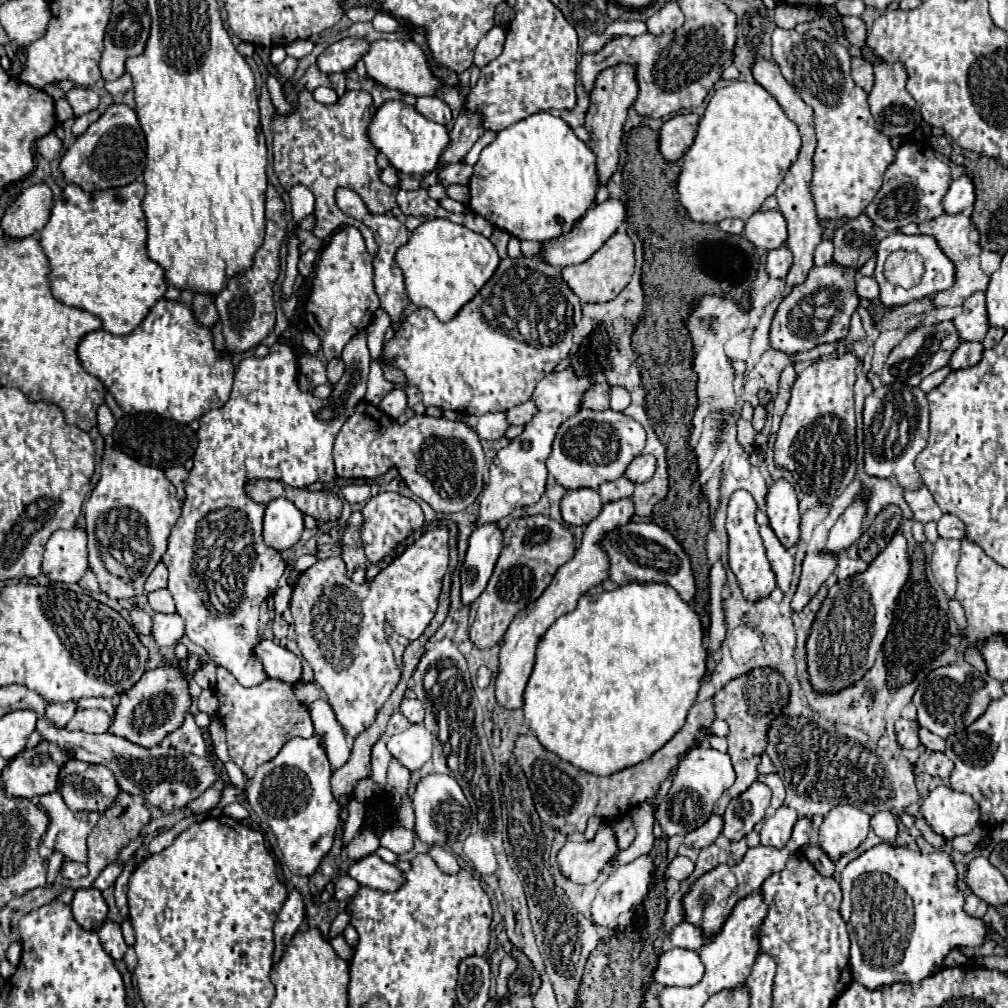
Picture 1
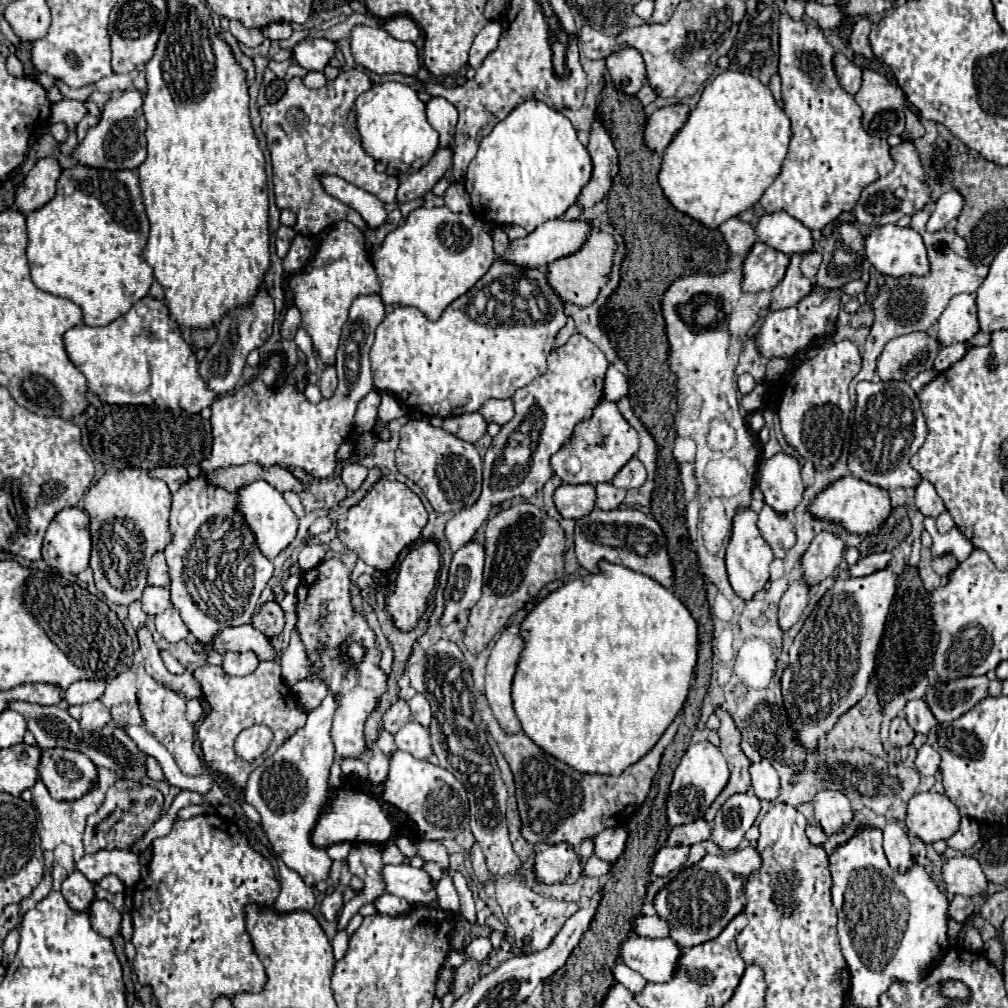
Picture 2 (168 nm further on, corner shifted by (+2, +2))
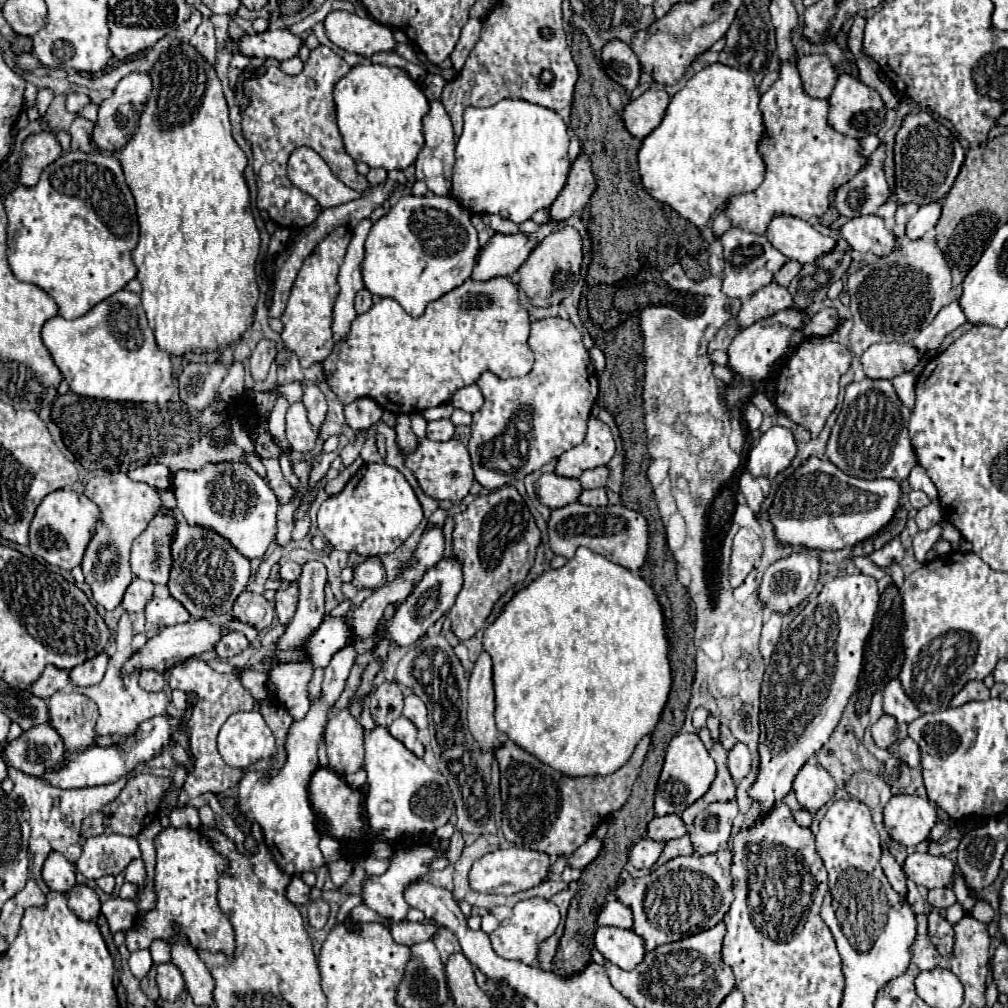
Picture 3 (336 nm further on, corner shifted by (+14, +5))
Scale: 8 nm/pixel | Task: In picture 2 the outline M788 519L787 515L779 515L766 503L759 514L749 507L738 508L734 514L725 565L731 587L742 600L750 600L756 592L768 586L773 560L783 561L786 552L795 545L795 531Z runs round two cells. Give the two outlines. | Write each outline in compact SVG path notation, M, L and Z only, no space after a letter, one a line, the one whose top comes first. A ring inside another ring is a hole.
M764 503L757 522L758 531L773 552L774 559L783 561L786 552L796 542L794 528L787 515L779 515L772 507Z
M738 508L733 521L731 521L731 538L729 538L726 547L725 565L730 578L729 582L735 594L744 601L750 600L756 592L760 592L768 586L770 568L774 560L769 544L764 541L760 531L758 531L758 519L759 514L751 510L751 508Z

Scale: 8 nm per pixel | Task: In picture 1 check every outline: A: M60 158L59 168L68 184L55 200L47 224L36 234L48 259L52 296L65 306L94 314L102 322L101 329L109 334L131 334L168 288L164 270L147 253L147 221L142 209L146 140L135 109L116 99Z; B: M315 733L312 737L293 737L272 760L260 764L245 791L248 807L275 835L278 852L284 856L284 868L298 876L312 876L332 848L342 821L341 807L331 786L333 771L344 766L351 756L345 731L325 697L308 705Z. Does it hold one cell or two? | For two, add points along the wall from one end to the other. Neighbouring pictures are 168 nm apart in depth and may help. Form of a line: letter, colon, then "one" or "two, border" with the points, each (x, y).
A: two, border (141, 180), (134, 180), (125, 185), (91, 191), (86, 191), (76, 183), (68, 183)
B: two, border (315, 733), (320, 735), (327, 759), (334, 769)

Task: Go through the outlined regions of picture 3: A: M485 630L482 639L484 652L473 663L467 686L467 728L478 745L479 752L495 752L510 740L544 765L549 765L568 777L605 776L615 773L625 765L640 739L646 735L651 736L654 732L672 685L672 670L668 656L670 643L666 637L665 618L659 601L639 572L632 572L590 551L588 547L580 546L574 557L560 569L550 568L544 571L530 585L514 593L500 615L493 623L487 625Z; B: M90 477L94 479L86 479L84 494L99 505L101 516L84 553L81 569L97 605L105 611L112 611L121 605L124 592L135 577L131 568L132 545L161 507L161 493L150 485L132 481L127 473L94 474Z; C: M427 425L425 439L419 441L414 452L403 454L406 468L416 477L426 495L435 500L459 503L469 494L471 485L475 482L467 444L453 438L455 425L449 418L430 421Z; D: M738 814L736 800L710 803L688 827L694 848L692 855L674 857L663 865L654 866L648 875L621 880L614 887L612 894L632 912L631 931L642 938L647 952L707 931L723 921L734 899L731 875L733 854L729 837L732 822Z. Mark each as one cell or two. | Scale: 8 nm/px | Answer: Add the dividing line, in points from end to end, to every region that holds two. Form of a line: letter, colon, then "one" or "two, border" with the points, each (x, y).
A: two, border (484, 652), (490, 657), (491, 661), (495, 726), (509, 739)
B: one
C: two, border (425, 438), (437, 441), (453, 438)
D: two, border (728, 847), (705, 855), (694, 853)

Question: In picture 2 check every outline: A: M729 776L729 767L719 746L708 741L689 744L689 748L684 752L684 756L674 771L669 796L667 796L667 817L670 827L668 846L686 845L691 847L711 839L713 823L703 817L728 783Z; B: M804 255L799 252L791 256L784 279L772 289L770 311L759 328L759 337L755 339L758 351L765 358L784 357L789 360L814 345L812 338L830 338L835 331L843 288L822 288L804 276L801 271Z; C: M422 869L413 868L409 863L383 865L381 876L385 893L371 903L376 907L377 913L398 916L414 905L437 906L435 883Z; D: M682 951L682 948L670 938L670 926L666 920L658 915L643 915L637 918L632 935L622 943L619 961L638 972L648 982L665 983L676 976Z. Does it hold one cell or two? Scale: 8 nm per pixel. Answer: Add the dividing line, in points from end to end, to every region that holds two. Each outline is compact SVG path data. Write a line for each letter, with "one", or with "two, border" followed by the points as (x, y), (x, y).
A: two, border (702, 819), (696, 818), (688, 823), (670, 828)
B: two, border (813, 282), (809, 291), (796, 303), (770, 311)
C: two, border (385, 893), (398, 895), (411, 906)
D: two, border (633, 933), (650, 938), (669, 937)

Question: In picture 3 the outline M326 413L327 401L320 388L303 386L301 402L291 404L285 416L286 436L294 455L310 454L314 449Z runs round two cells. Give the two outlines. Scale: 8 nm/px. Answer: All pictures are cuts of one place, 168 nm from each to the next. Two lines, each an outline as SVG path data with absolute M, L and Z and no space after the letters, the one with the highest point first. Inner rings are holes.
M317 385L303 386L302 405L306 408L307 420L312 430L319 432L327 413L327 401Z
M296 402L289 406L285 421L286 436L291 452L296 456L310 454L318 441L319 432L312 430L302 402Z

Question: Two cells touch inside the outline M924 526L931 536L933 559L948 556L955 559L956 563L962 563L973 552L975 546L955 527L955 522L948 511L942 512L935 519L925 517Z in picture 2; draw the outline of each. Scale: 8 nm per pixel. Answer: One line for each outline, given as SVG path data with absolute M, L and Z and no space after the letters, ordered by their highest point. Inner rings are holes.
M948 511L942 512L938 518L935 518L935 522L938 532L941 533L946 533L949 532L949 530L956 528L955 522Z
M925 517L924 526L931 536L933 559L948 556L955 559L956 563L962 563L973 552L975 546L966 539L966 536L963 536L959 529L951 529L946 533L938 532L935 519L931 517Z

